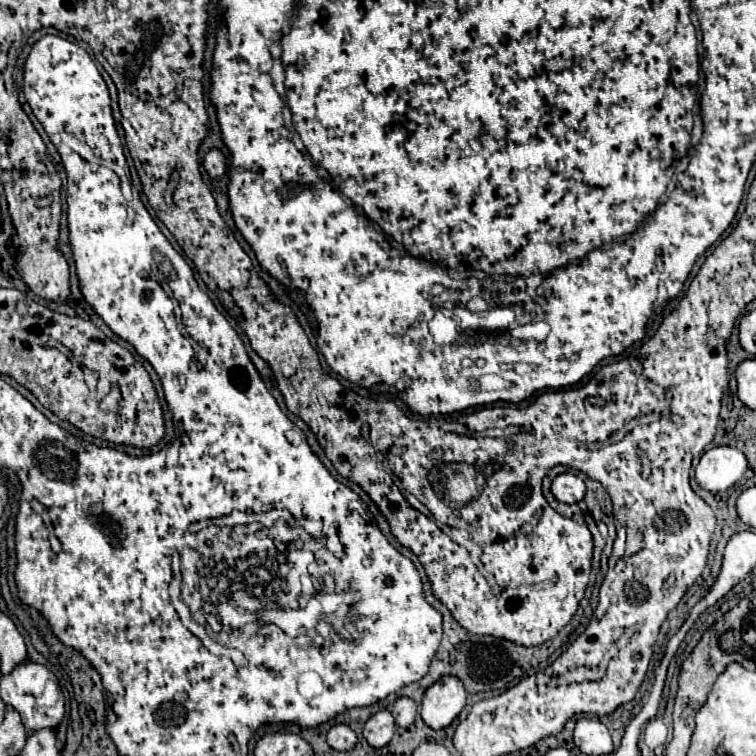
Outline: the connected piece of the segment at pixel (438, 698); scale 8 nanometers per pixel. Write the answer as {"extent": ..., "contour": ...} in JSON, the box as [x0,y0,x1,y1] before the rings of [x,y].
{"extent":[422,676,466,728],"contour":[[[444,676],[436,684],[432,684],[422,698],[422,720],[434,728],[446,728],[464,708],[466,704],[466,690],[460,678]]]}

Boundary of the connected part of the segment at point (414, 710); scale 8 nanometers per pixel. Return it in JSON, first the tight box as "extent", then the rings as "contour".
{"extent":[392,696,418,726],"contour":[[[400,696],[392,706],[392,716],[398,726],[410,726],[418,714],[418,704],[406,696]]]}

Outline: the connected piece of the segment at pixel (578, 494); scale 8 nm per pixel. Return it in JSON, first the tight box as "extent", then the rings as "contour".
{"extent":[552,472,584,504],"contour":[[[564,472],[552,480],[552,494],[558,502],[576,504],[584,498],[584,482],[578,476]]]}

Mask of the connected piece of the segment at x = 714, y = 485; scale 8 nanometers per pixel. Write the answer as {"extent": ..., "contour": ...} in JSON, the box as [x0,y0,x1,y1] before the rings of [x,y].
{"extent":[696,446,748,492],"contour":[[[716,446],[702,454],[696,466],[696,482],[710,492],[722,492],[734,486],[748,468],[746,456],[732,446]]]}

